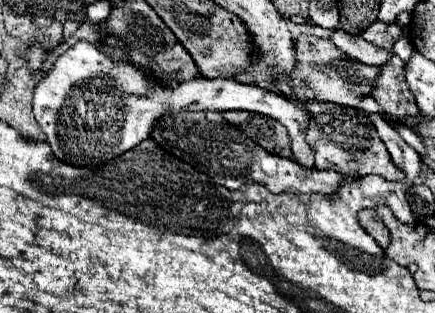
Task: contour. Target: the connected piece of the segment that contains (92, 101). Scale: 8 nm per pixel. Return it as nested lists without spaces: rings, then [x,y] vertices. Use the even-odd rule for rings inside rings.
[[[78,40],[56,58],[54,66],[44,72],[34,90],[34,116],[46,134],[46,142],[60,160],[74,166],[96,166],[124,154],[142,140],[150,138],[150,128],[162,112],[182,110],[248,110],[270,116],[288,130],[294,154],[292,160],[302,168],[314,168],[314,150],[306,144],[310,116],[304,104],[238,80],[200,78],[182,82],[174,88],[162,88],[162,84],[154,84],[154,80],[130,62],[110,60],[110,56],[100,52],[98,44]],[[130,90],[146,90],[146,96],[130,94]]]

